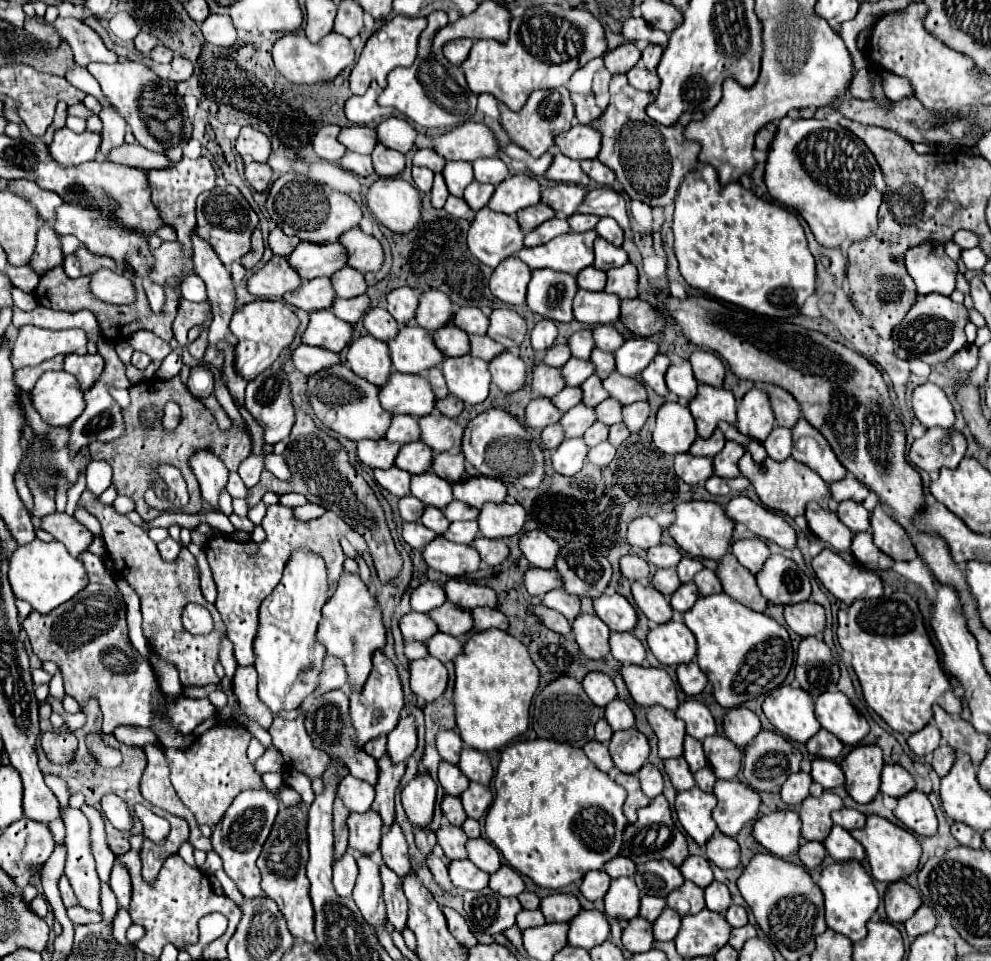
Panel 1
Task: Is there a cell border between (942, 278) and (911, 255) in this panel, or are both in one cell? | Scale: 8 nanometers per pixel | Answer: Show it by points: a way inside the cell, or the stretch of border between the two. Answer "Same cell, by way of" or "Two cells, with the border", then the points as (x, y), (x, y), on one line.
Same cell, by way of (927, 266)

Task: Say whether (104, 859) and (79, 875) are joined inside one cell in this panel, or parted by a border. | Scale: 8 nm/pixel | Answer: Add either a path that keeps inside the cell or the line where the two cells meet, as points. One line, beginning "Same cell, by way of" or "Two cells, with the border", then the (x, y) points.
Two cells, with the border (81, 809), (81, 811), (86, 815), (86, 818), (88, 818), (91, 824), (91, 849), (95, 860), (97, 873), (101, 882)

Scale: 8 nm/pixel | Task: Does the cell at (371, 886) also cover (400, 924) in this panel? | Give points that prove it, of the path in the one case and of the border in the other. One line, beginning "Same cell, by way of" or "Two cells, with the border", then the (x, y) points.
Two cells, with the border (379, 867), (381, 881), (383, 884), (383, 899), (387, 910), (387, 921)

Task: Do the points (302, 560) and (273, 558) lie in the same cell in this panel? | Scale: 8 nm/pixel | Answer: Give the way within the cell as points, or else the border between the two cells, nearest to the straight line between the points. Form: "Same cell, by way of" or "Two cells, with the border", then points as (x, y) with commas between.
Two cells, with the border (256, 636), (260, 606), (280, 583), (285, 565), (290, 560), (290, 556), (295, 549), (305, 548), (313, 550), (325, 560), (329, 576), (329, 595)

